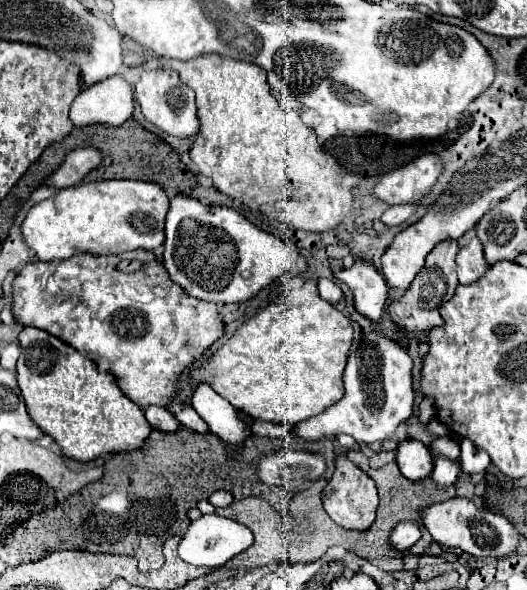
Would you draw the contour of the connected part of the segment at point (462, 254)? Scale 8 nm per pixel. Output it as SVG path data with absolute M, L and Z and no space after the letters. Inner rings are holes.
M472 238L468 244L460 248L456 256L456 266L458 266L460 284L472 284L482 276L482 272L486 272L488 262L484 260L482 244L478 238Z

